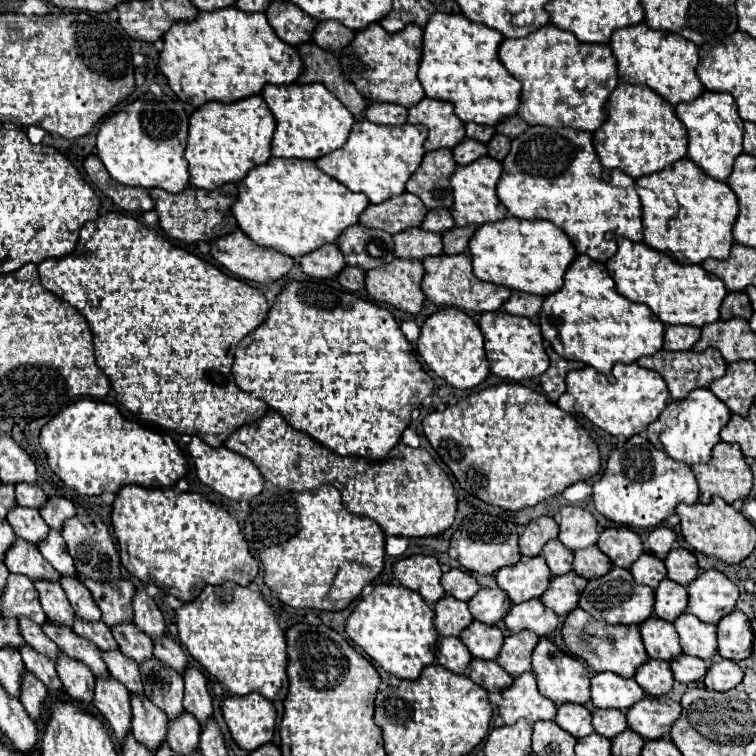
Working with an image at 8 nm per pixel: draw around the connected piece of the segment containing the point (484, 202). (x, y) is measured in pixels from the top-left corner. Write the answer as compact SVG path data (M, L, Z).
M484 155L478 161L472 161L470 165L456 167L456 171L450 175L450 187L452 187L452 195L454 195L454 205L452 205L450 213L458 227L468 225L468 223L482 225L488 221L500 221L508 215L506 207L496 197L496 181L498 181L500 173L502 173L502 163L492 159L490 155Z

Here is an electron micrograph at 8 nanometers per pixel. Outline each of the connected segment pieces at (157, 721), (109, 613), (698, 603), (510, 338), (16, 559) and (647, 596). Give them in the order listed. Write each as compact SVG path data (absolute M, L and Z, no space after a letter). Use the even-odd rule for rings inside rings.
M132 695L130 703L132 733L136 741L146 745L150 753L156 753L156 749L160 749L160 745L166 743L168 717L164 717L164 713L160 713L160 709L156 709L156 705L152 705L152 701L148 701L142 695Z
M84 579L84 585L92 593L96 605L102 611L102 621L112 629L120 623L132 623L132 599L136 587L132 581L120 581L120 585L96 585L96 581Z
M718 569L702 571L688 587L688 613L704 623L716 625L730 613L738 599L738 587Z
M500 309L496 313L494 311L482 313L478 319L478 325L484 335L486 357L490 363L490 371L494 375L508 379L508 381L522 381L522 379L542 375L548 369L548 355L542 345L540 327L528 317L516 317Z
M16 539L12 549L8 549L4 563L6 563L10 573L26 575L32 581L54 581L54 583L60 583L60 573L56 573L52 569L52 565L48 565L48 561L44 561L44 557L40 555L38 547L36 545L28 545L28 541Z
M612 567L606 575L590 579L586 589L580 595L578 603L584 611L592 613L596 619L604 619L606 623L624 623L624 625L640 625L652 615L654 609L654 589L638 585L628 569L622 567Z

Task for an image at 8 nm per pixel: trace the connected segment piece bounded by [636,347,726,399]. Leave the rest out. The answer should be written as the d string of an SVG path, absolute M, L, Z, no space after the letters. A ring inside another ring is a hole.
M710 347L704 353L696 353L696 351L664 351L660 349L658 353L650 355L650 357L640 357L636 361L640 367L652 369L656 373L662 375L662 379L668 385L668 391L672 395L672 399L684 399L692 389L696 387L708 387L714 379L722 377L726 371L726 361L722 359L722 355Z

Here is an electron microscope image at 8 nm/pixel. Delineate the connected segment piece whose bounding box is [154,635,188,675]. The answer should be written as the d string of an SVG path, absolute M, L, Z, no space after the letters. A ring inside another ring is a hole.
M168 635L164 637L164 641L154 641L154 655L168 667L176 669L180 675L184 675L186 667L188 667L188 657L182 651L180 643L176 643L174 639L170 639Z

